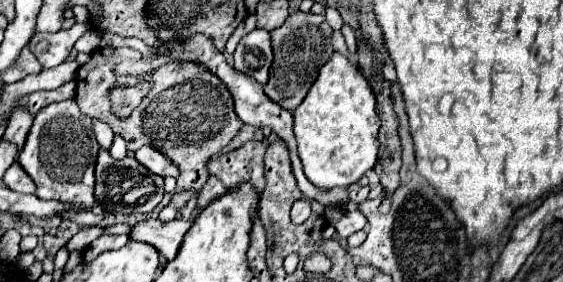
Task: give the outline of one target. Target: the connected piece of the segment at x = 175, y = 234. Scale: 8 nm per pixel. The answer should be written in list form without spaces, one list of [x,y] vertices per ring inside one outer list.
[[[148,219],[132,227],[130,239],[144,241],[156,247],[168,261],[172,261],[178,255],[182,239],[190,227],[192,227],[192,221],[184,221],[184,219],[174,219],[168,223],[162,223],[160,219]]]

